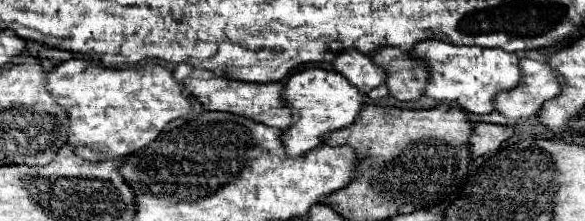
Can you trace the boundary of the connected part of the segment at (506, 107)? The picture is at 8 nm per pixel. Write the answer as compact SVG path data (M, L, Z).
M523 58L519 62L519 70L519 84L507 92L499 92L493 98L495 110L515 120L537 114L545 100L551 100L559 94L559 80L553 74L553 70L549 70L547 62Z

